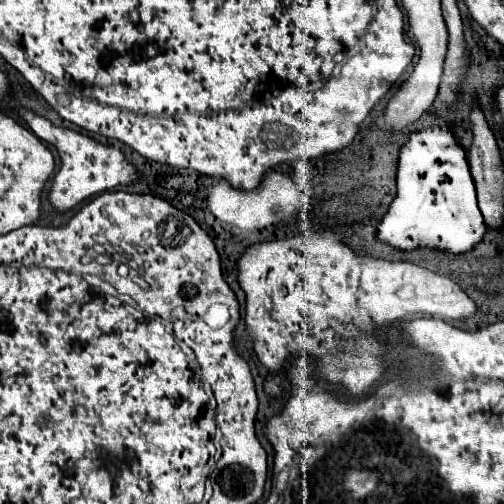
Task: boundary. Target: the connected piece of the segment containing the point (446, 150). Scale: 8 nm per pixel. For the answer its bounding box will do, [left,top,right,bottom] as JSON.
[377,125,485,255]

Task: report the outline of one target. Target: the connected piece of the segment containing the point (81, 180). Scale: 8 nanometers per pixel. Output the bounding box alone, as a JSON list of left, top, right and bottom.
[15,107,139,213]

